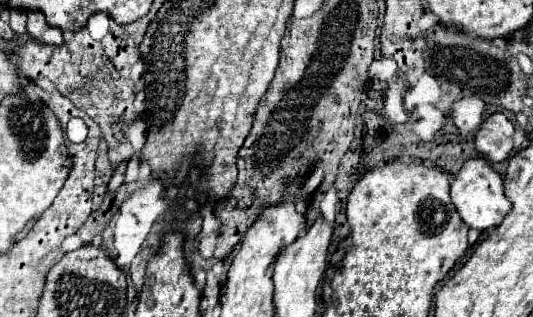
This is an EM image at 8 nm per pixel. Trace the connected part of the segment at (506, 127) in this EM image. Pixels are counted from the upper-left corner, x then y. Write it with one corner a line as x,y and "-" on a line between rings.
504,114
488,116
474,136
474,146
480,156
490,162
502,162
512,152
514,126

